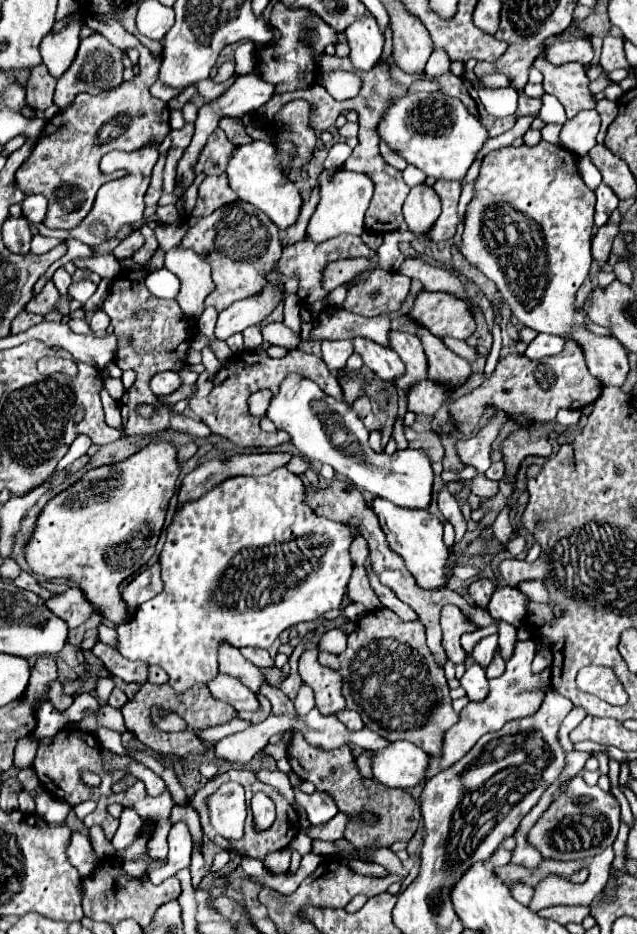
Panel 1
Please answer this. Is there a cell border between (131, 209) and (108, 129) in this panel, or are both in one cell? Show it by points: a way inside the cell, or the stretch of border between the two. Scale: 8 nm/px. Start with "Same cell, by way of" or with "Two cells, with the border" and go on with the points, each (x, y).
Two cells, with the border (98, 193), (98, 190), (104, 184), (119, 180), (129, 174), (126, 170), (103, 174), (100, 169), (102, 157), (115, 150), (133, 152), (142, 148)

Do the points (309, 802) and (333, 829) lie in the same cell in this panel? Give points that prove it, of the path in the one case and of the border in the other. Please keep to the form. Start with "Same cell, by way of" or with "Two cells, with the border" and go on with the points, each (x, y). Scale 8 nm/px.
Two cells, with the border (311, 825), (325, 824), (326, 822), (328, 822), (328, 820), (331, 820), (334, 816), (336, 816), (336, 814), (338, 814), (339, 811)

